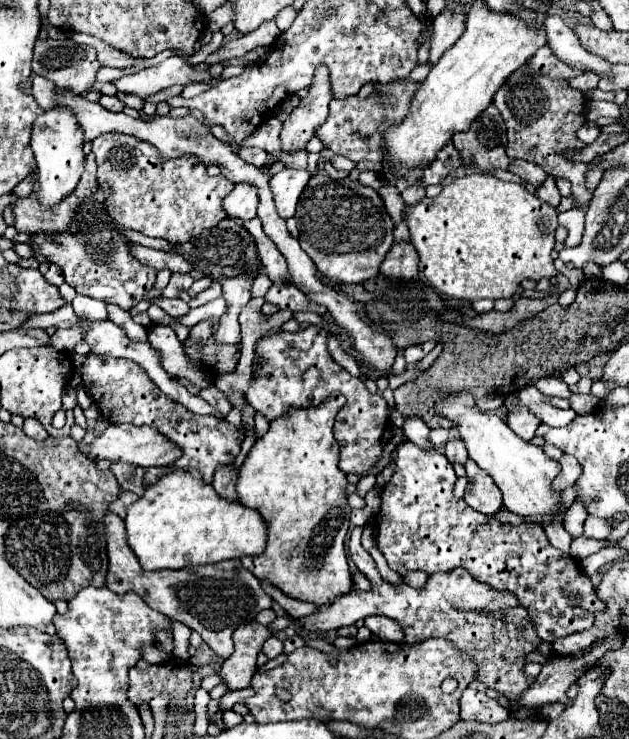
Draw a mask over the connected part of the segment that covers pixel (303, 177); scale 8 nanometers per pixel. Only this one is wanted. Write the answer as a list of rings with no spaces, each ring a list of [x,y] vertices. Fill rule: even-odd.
[[[283,167],[279,173],[271,177],[271,191],[273,191],[275,207],[283,219],[295,215],[299,195],[307,187],[309,179],[311,175],[307,169],[291,169],[291,167]]]

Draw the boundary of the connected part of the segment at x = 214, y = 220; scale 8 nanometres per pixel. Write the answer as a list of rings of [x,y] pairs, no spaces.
[[[115,133],[93,139],[91,151],[97,159],[97,181],[109,191],[105,199],[107,215],[119,227],[135,229],[149,237],[161,237],[171,243],[185,243],[199,235],[201,229],[215,227],[225,219],[221,201],[235,185],[223,175],[207,175],[201,161],[193,157],[161,159],[151,143]]]

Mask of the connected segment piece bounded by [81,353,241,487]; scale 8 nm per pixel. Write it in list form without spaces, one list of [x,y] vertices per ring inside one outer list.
[[[89,353],[85,363],[81,365],[83,385],[91,393],[93,401],[97,403],[103,419],[109,423],[133,423],[133,425],[149,425],[165,435],[171,443],[181,447],[183,455],[177,457],[175,463],[169,467],[153,467],[145,471],[145,487],[157,483],[163,475],[175,469],[183,471],[199,471],[203,483],[211,483],[213,473],[221,465],[231,465],[239,455],[241,443],[239,433],[227,421],[219,421],[217,417],[199,417],[189,413],[185,407],[169,399],[153,381],[137,367],[137,363],[129,359],[115,359],[115,357],[101,357]]]

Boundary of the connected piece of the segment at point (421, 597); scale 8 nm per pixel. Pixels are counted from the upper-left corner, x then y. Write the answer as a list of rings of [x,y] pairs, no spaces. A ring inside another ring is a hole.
[[[355,527],[351,531],[349,553],[357,569],[365,573],[367,579],[373,583],[373,589],[353,589],[350,593],[337,597],[335,603],[321,605],[315,615],[301,619],[305,629],[329,631],[343,625],[355,625],[355,621],[371,615],[385,615],[399,623],[405,635],[405,643],[409,645],[417,645],[429,637],[443,637],[447,641],[453,641],[463,655],[471,657],[477,663],[477,681],[499,691],[507,699],[517,699],[533,681],[523,675],[523,655],[535,651],[541,643],[521,603],[511,593],[491,589],[489,585],[473,579],[465,569],[435,573],[429,577],[423,589],[413,589],[405,583],[401,587],[393,587],[381,579],[375,569],[375,561],[363,549],[363,529],[365,527]]]

